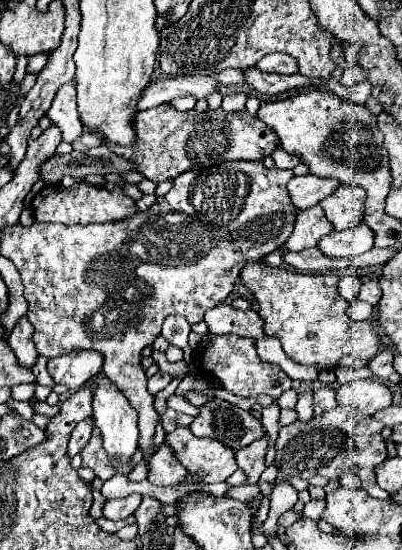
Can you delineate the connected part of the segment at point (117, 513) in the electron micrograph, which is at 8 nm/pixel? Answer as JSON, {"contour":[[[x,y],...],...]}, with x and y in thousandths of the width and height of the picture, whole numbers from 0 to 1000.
{"contour":[[[328,898],[313,905],[294,905],[294,909],[269,909],[259,920],[259,942],[308,945],[338,931],[338,924],[348,920],[348,909],[353,909],[348,898]]]}

